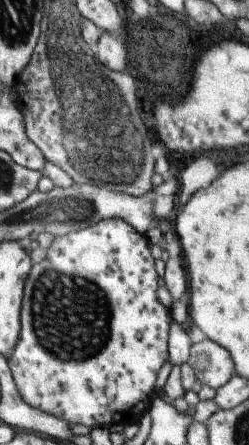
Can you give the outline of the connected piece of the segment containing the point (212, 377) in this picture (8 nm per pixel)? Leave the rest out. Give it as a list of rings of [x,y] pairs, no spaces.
[[[208,338],[191,343],[187,363],[198,385],[206,384],[217,389],[233,375],[233,362],[228,351]]]

